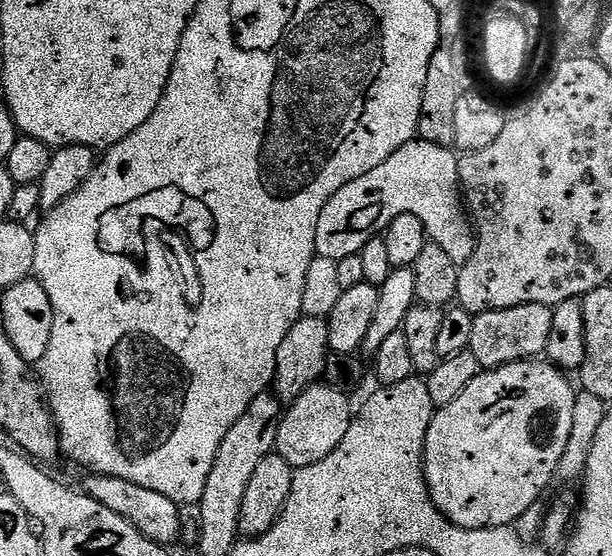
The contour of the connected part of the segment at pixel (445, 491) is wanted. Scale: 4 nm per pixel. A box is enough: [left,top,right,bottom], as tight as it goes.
[424,361,578,531]

